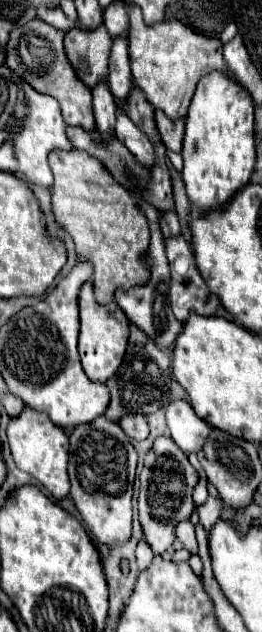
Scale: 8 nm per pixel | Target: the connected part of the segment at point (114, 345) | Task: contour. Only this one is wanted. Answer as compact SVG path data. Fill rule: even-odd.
M84 283L80 289L80 337L78 337L78 351L82 359L82 367L86 375L92 381L106 383L116 369L122 363L122 357L126 355L126 345L128 345L128 327L130 321L126 313L116 305L98 305L94 299L94 287L92 283Z

